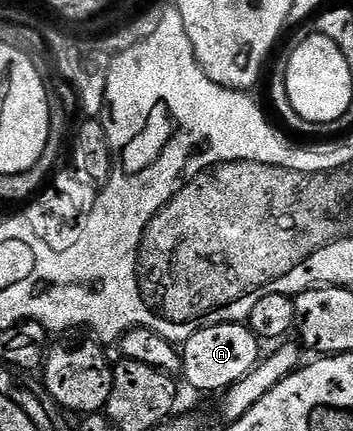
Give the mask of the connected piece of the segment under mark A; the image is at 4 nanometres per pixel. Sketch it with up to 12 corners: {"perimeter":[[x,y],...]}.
{"perimeter":[[249,324],[209,325],[181,346],[181,376],[202,393],[253,371]]}

